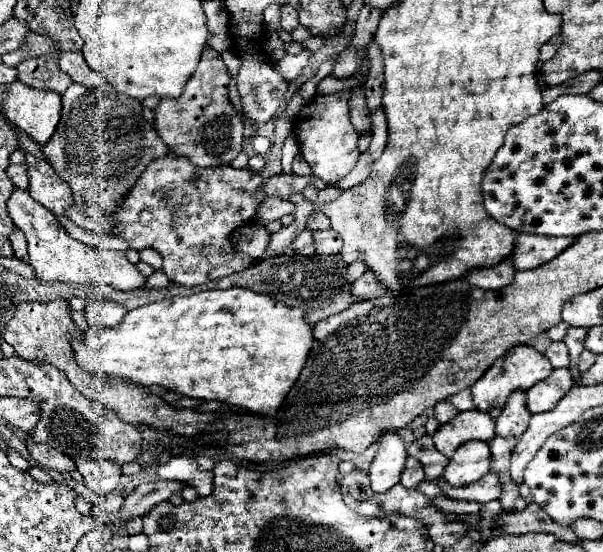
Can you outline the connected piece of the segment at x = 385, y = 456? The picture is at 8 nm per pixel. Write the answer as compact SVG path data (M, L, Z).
M388 434L380 440L380 448L368 470L374 492L386 492L380 488L386 488L390 484L396 486L400 482L400 474L404 472L406 456L408 454L406 454L404 440L398 434L392 434L392 436Z

